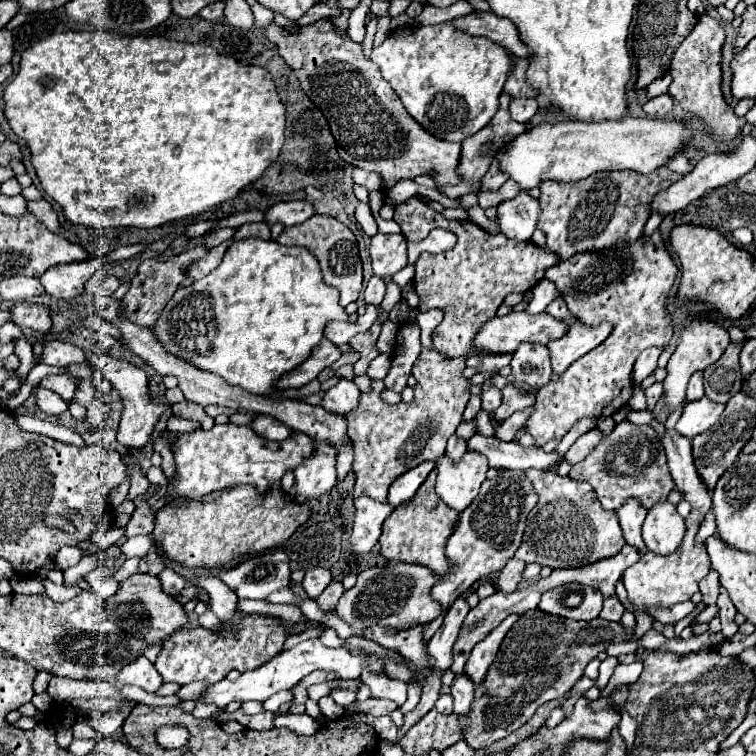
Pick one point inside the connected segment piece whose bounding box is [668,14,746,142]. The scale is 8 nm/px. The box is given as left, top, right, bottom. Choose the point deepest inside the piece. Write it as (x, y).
(696, 75)

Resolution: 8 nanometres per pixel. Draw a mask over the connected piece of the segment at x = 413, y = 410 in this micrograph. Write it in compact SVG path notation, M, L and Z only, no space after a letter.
M423 348L412 366L412 376L416 378L412 402L386 404L380 398L384 390L382 380L372 380L370 392L360 394L358 408L348 414L348 434L356 452L352 464L356 474L356 498L368 492L374 500L386 500L388 486L402 472L444 454L446 442L462 422L462 412L470 398L470 382L462 376L464 368L466 364L458 362L458 358L444 358Z

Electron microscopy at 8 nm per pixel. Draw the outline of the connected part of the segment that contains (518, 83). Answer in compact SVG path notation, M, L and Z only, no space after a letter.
M516 58L516 66L510 74L510 80L506 82L506 92L510 92L514 98L536 98L538 96L538 90L532 88L528 82L526 82L526 70L528 70L528 62L524 58Z

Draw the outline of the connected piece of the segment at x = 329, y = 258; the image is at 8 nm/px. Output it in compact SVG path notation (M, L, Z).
M316 214L302 224L294 224L294 226L284 228L284 232L276 240L280 244L306 246L318 258L322 274L324 274L324 282L340 290L340 304L342 306L348 306L350 302L358 300L358 296L362 292L362 262L358 256L356 238L344 224L340 224L338 220L334 220L330 216Z

